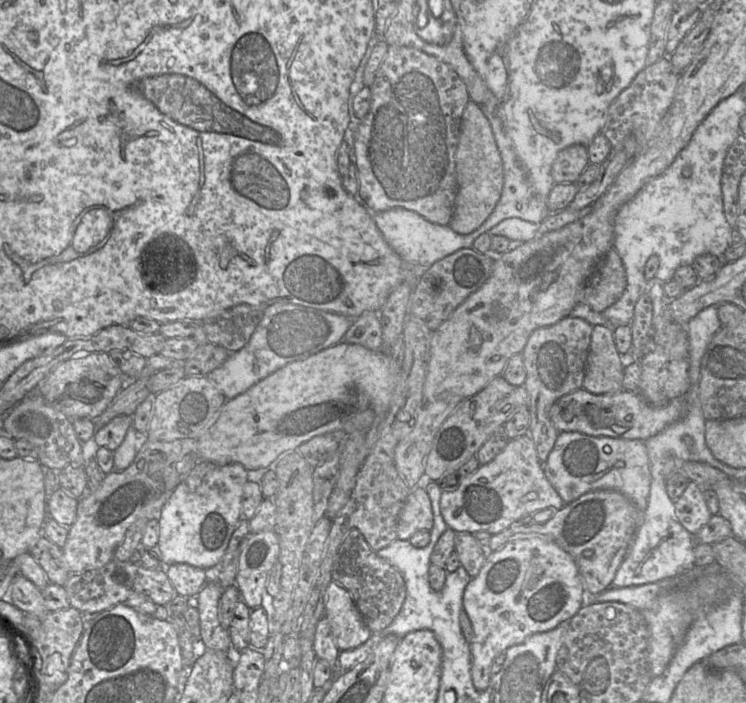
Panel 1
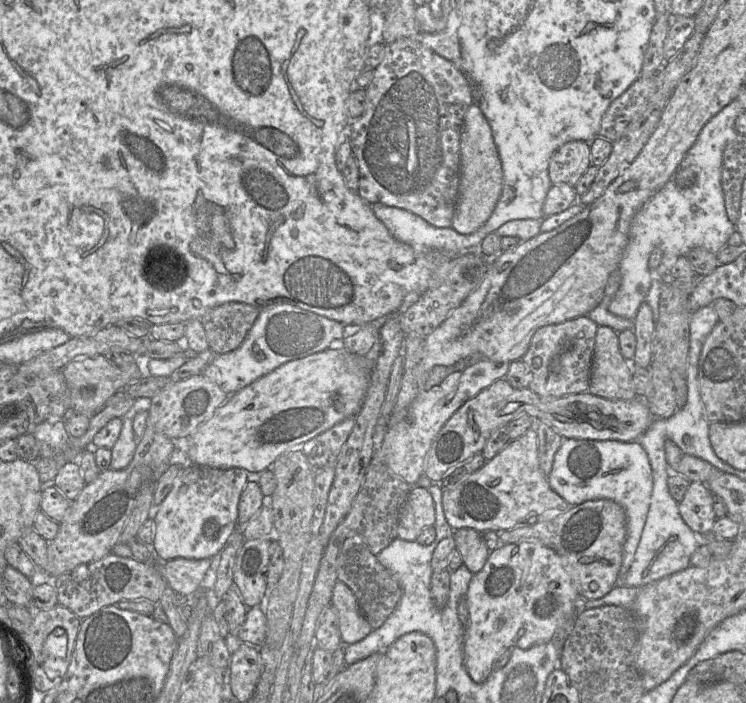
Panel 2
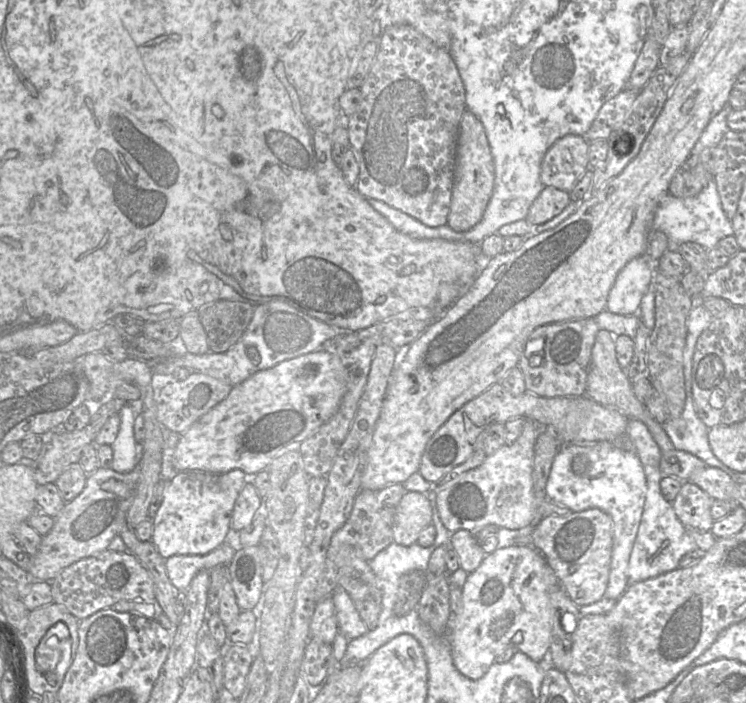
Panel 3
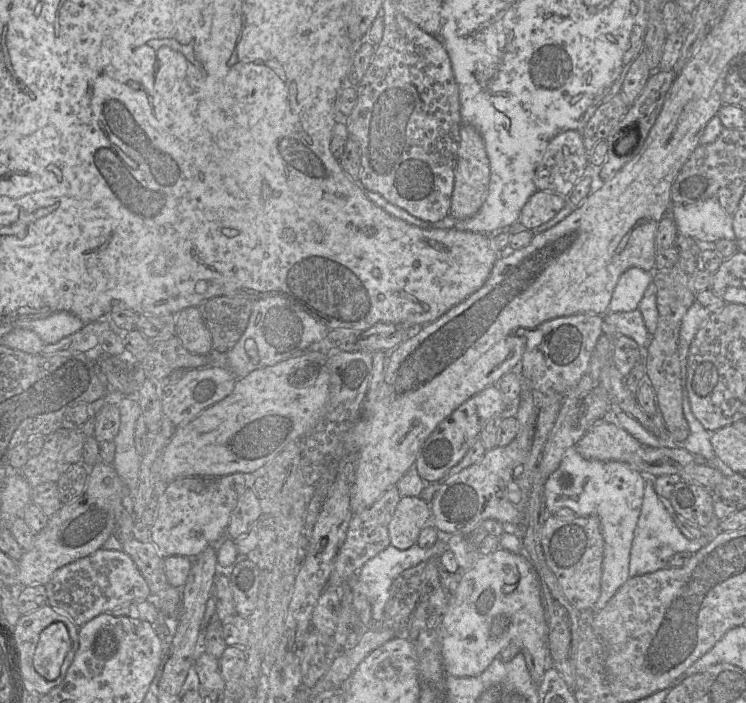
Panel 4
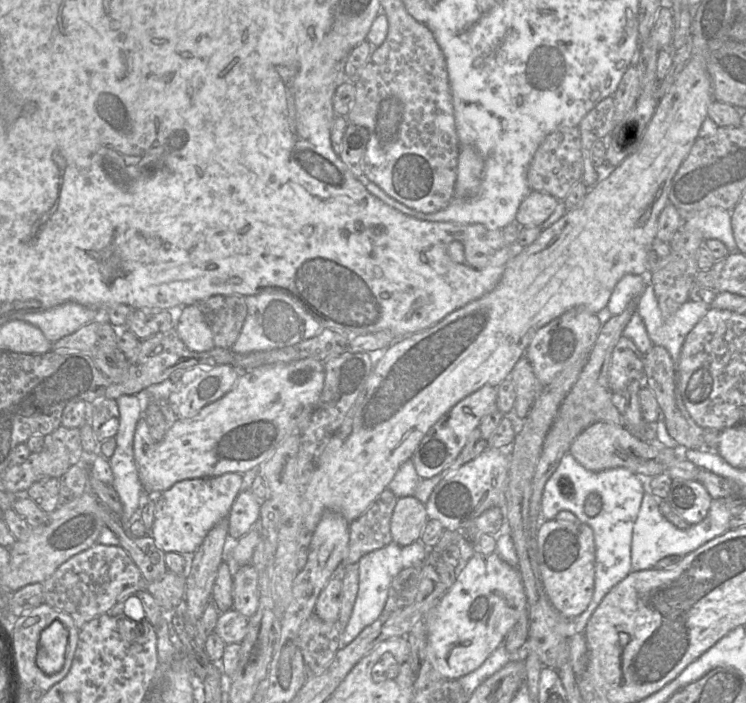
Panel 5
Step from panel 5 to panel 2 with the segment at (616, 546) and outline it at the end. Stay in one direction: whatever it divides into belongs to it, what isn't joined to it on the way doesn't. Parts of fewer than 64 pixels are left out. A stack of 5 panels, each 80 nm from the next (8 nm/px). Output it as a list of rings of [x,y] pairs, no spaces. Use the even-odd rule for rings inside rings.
[[[564,439],[555,454],[548,481],[551,488],[571,506],[589,500],[609,499],[622,506],[627,517],[627,535],[623,547],[621,567],[618,572],[618,584],[602,598],[594,600],[583,598],[581,600],[579,598],[579,607],[576,607],[577,615],[584,609],[604,605],[631,608],[640,588],[623,585],[622,582],[633,562],[647,518],[653,490],[652,469],[646,451],[637,440],[621,442]]]

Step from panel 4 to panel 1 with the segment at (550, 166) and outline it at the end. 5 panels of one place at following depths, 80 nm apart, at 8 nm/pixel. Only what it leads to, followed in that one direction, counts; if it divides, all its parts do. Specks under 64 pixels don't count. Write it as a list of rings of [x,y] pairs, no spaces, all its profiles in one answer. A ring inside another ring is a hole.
[[[571,145],[559,151],[553,165],[552,177],[555,183],[576,183],[590,163],[587,146]]]

